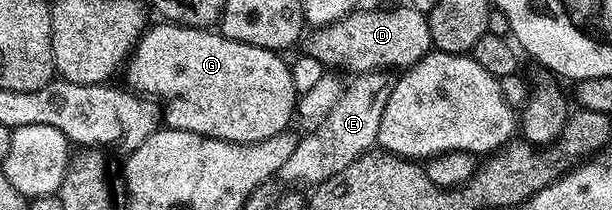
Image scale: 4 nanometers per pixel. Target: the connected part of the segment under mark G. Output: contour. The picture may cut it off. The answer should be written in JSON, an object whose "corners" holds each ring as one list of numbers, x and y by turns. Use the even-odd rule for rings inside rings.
{"corners":[[168,21,158,24,158,27,151,28,149,32,146,30,140,36,128,67,133,74,132,86,138,92,151,97,159,95,169,102,169,108,163,111,163,119,168,126,223,141,248,144,275,137,290,126,289,122,295,119,299,96,291,77,291,66,281,60,284,58,278,52,231,41,213,29,183,27]]}

